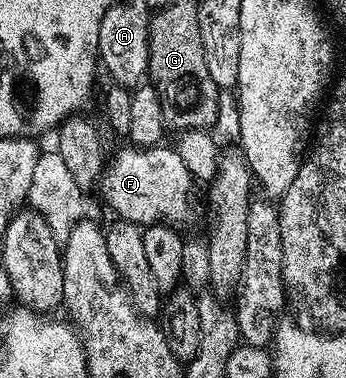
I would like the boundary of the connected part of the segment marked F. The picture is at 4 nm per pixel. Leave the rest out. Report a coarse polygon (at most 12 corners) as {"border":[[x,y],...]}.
{"border":[[172,145],[108,159],[99,191],[122,222],[178,224],[193,173]]}

